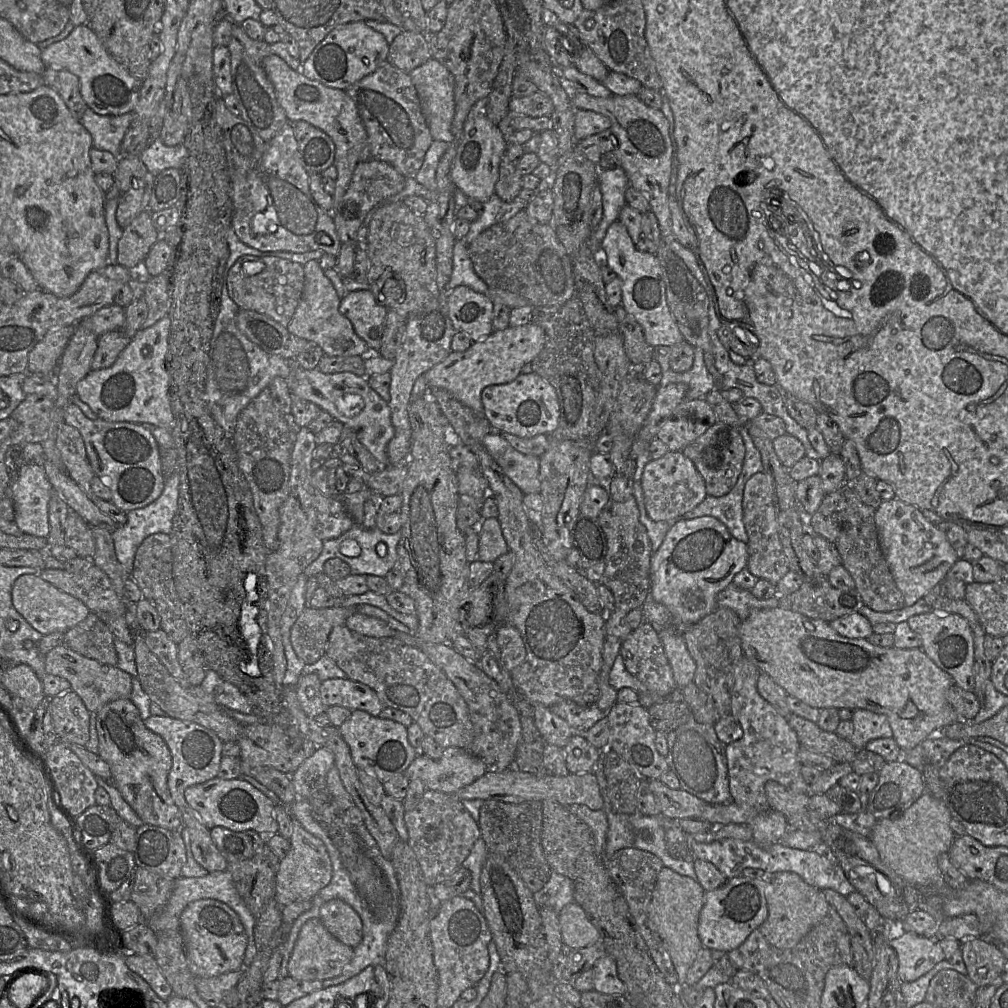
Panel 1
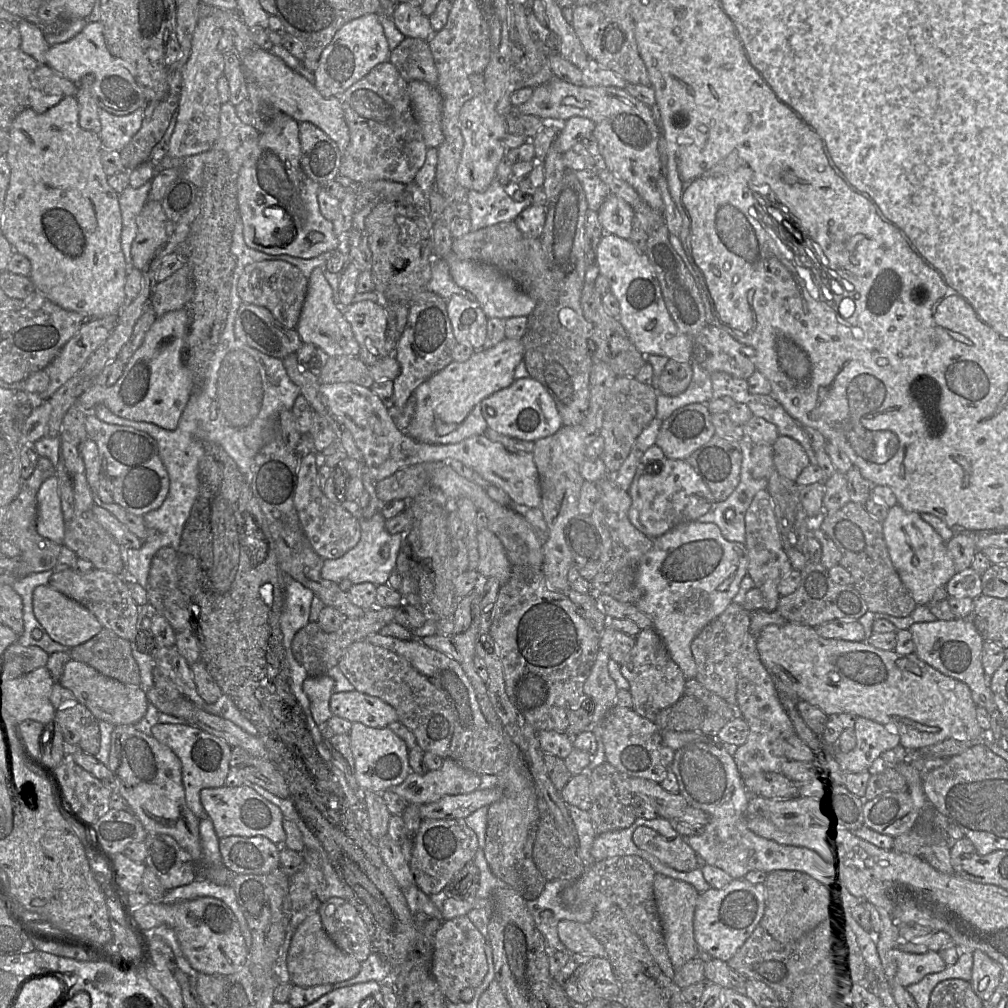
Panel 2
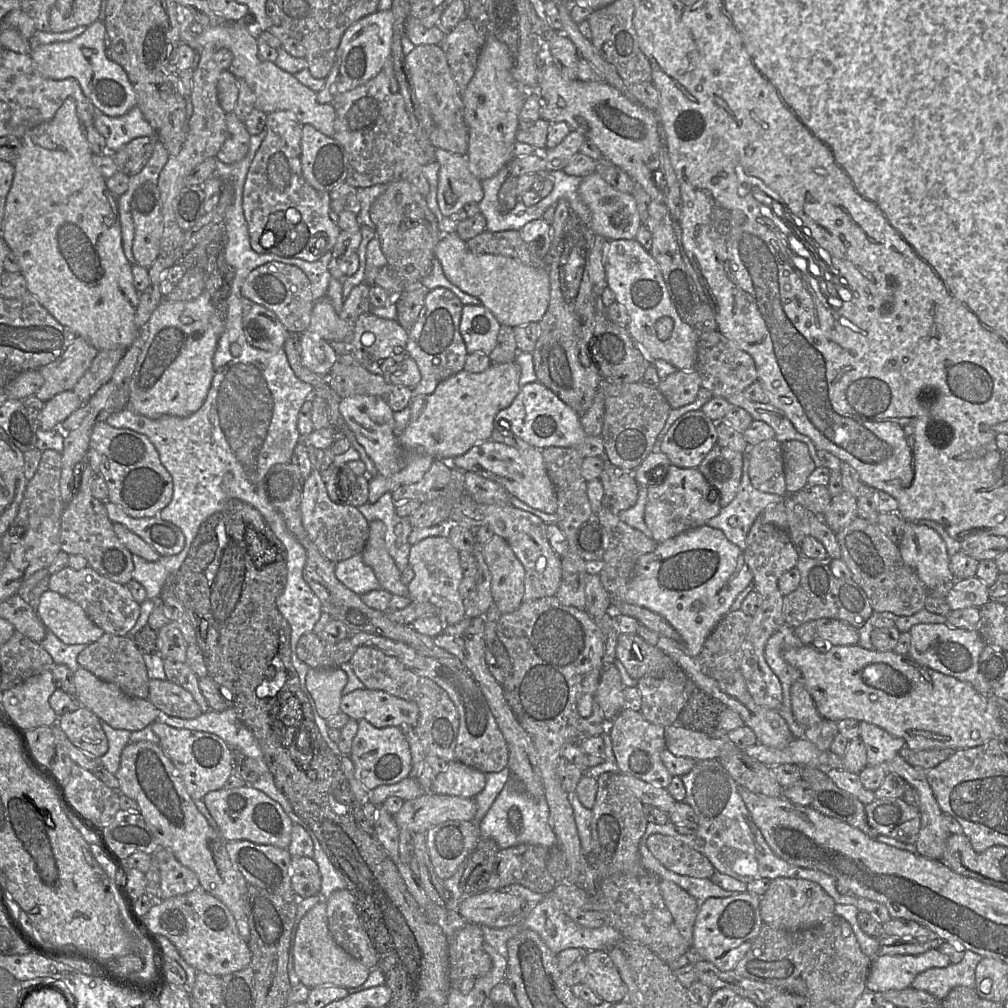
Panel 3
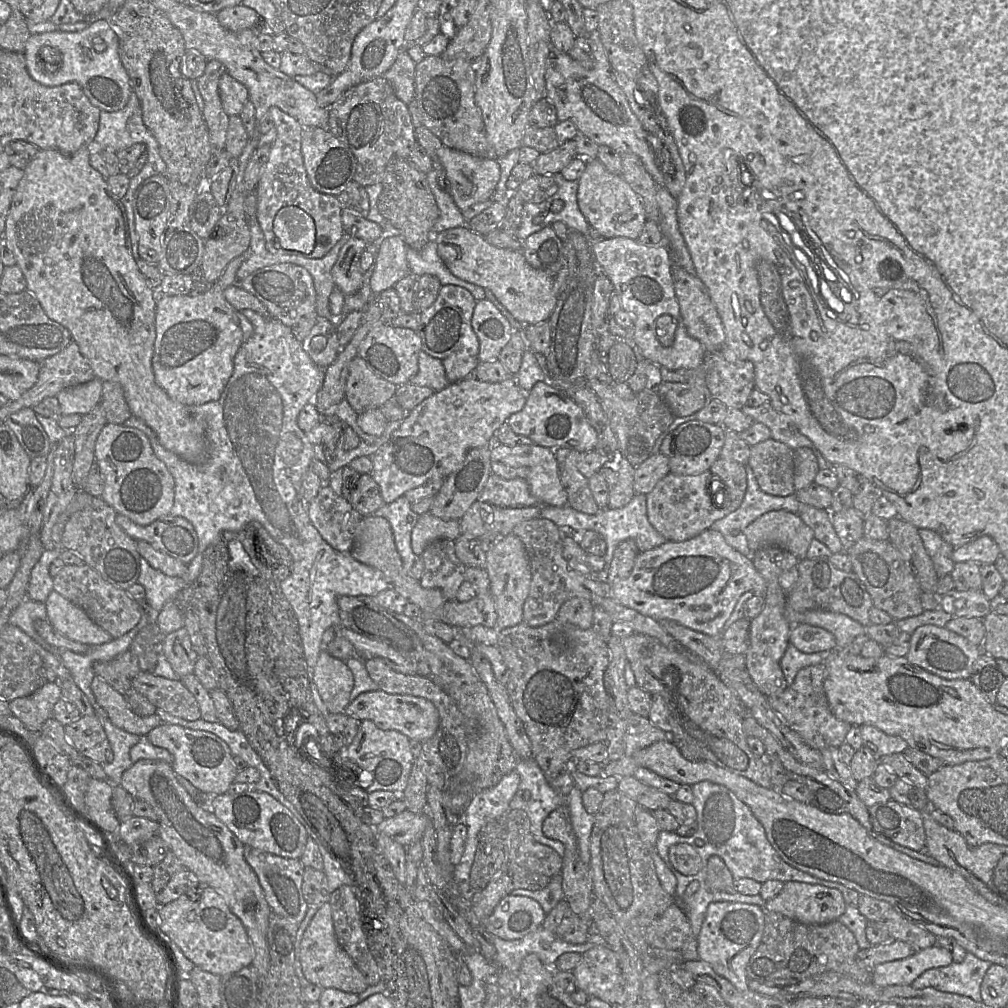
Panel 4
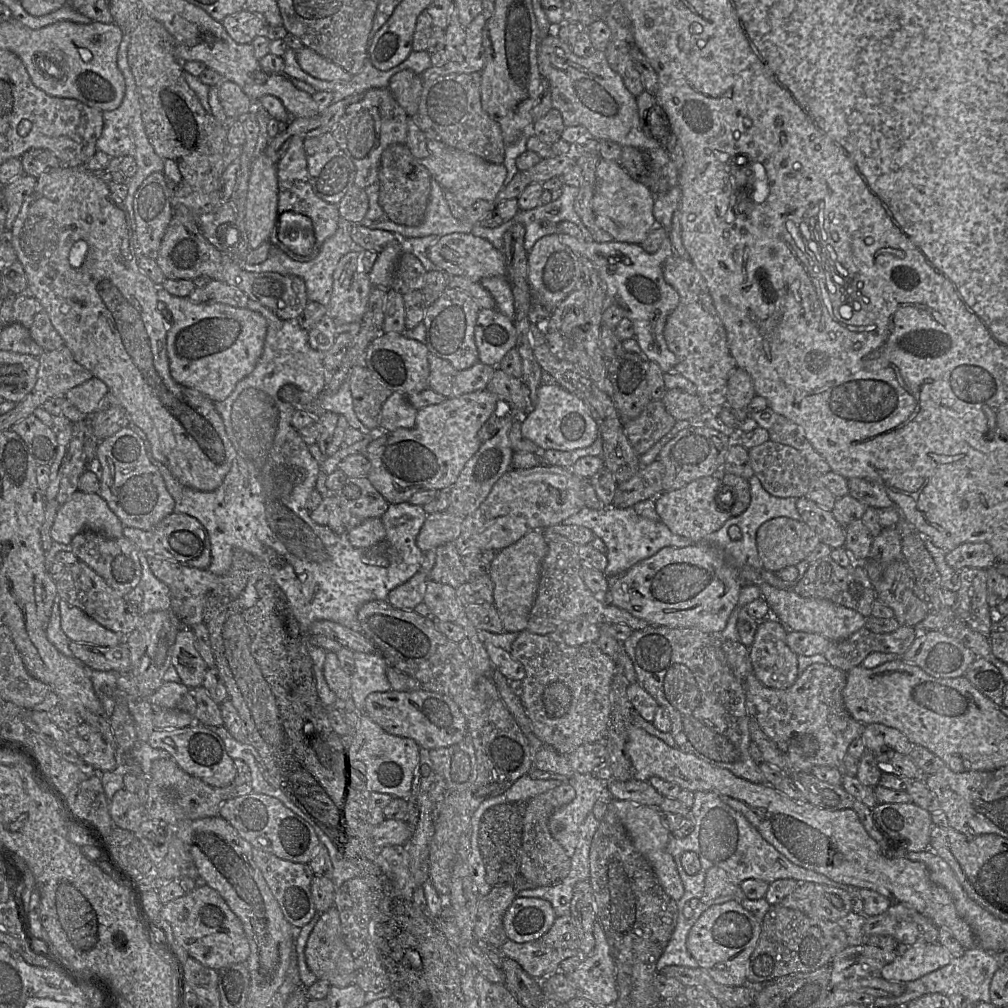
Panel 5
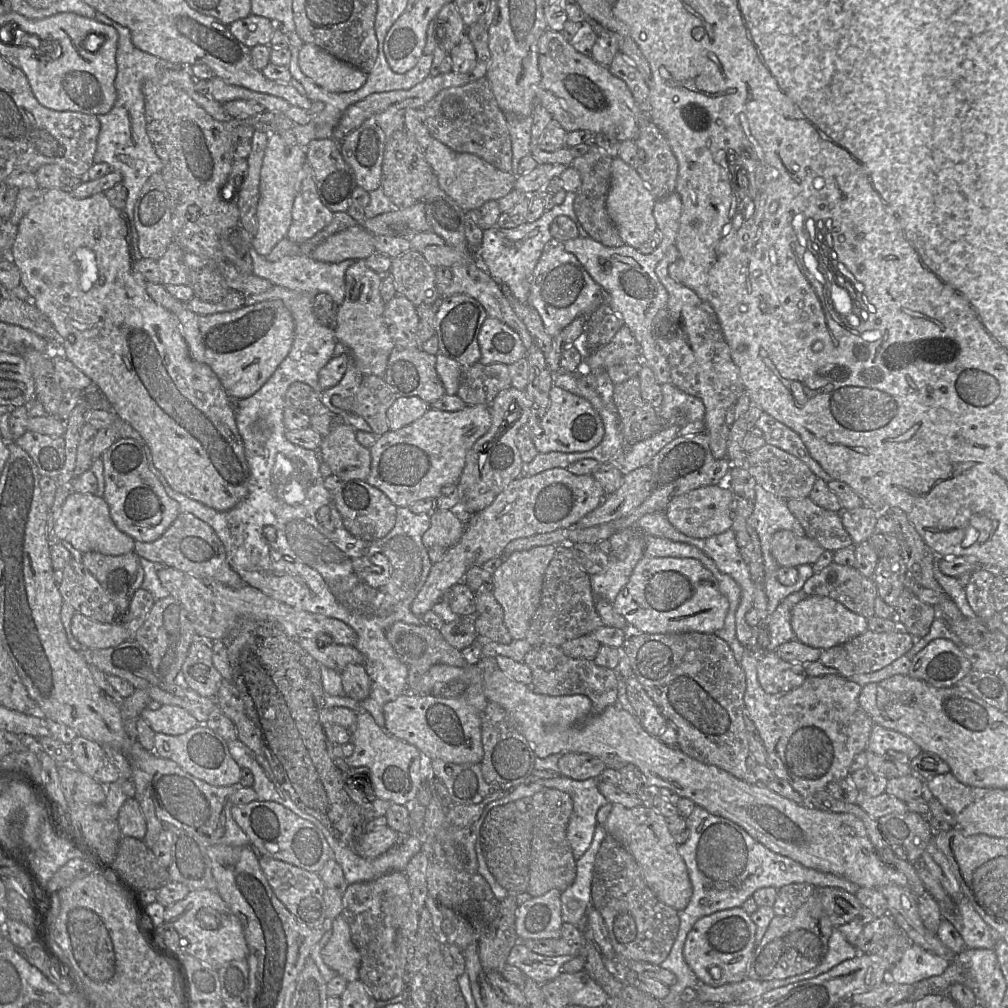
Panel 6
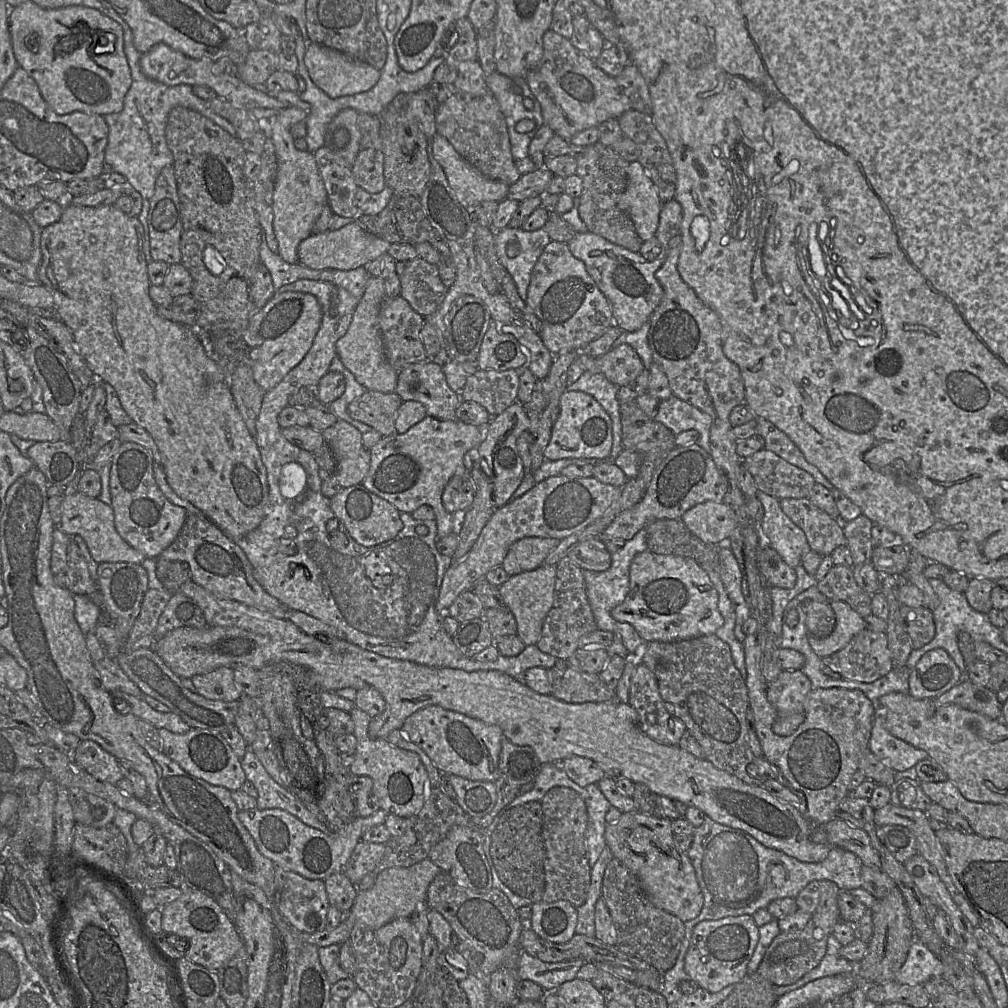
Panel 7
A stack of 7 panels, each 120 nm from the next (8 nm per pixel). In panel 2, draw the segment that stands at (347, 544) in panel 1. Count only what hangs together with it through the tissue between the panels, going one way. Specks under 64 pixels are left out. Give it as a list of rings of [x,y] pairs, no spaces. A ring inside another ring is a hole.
[[[357,501],[341,502],[341,505],[351,512],[361,525],[361,538],[357,545],[345,555],[337,559],[325,559],[321,570],[324,579],[339,583],[343,579],[353,584],[371,582],[375,585],[387,584],[390,575],[395,571],[397,557],[406,542],[406,533],[390,534],[385,527],[386,518],[378,512],[371,518],[364,518],[363,508]]]

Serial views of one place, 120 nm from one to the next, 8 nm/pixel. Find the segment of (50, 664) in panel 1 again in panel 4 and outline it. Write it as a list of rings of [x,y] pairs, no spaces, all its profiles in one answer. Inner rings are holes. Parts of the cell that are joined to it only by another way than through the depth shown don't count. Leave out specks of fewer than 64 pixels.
[[[98,676],[92,680],[91,690],[96,702],[105,711],[107,718],[122,730],[145,736],[162,723],[157,713],[145,717],[135,714],[123,696]]]

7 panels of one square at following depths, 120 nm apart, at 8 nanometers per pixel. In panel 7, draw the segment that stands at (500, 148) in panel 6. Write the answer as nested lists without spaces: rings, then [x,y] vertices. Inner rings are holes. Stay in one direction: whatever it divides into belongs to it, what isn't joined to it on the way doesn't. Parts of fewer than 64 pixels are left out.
[[[488,92],[481,96],[452,93],[439,104],[435,115],[436,133],[445,137],[455,150],[484,176],[508,185],[521,176],[511,154],[509,132],[500,106]]]

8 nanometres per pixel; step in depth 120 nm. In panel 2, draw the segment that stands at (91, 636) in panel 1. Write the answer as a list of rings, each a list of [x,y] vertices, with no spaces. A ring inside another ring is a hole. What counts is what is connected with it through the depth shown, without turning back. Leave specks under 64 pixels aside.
[[[102,630],[70,649],[71,659],[83,662],[100,674],[127,685],[141,686],[140,670],[132,654],[133,643],[112,630]]]

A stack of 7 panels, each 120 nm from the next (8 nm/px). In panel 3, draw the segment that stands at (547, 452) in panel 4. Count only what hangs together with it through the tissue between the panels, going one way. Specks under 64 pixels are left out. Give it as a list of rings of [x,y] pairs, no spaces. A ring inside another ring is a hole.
[[[488,440],[473,446],[460,456],[444,461],[448,461],[450,468],[464,469],[501,484],[510,495],[532,508],[547,514],[556,513],[556,491],[547,473],[542,449],[520,449]]]

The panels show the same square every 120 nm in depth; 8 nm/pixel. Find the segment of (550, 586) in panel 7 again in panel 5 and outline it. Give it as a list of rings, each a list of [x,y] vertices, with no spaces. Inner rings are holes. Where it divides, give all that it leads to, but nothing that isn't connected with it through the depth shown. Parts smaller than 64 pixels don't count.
[[[533,530],[495,553],[489,576],[494,585],[494,605],[506,632],[522,632],[527,629],[529,613],[537,594],[541,565],[547,552],[548,544],[542,530]]]

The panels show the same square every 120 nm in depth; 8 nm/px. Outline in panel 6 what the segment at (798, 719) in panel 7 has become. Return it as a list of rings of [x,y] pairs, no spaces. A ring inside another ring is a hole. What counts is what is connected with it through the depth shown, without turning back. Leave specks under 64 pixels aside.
[[[767,651],[758,658],[758,681],[766,693],[785,694],[803,684],[807,678],[801,663],[782,660],[776,651]]]

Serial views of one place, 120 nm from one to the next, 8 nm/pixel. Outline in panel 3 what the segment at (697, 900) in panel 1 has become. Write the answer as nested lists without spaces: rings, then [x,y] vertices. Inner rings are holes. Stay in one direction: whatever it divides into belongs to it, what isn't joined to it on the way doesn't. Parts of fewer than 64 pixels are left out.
[[[660,879],[658,886],[675,926],[692,948],[694,923],[698,912],[696,900],[687,891],[671,881]]]

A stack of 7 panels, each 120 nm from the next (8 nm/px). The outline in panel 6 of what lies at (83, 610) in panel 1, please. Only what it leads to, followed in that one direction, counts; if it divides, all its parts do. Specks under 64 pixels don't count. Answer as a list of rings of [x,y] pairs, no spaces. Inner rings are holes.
[[[75,612],[70,628],[74,638],[87,649],[107,649],[128,640],[128,631],[121,619],[106,624]]]

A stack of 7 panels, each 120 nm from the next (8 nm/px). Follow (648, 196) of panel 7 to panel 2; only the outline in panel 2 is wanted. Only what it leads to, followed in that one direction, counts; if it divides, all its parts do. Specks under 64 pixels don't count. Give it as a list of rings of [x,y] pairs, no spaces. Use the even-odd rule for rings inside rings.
[[[612,193],[606,197],[598,210],[603,231],[627,240],[631,238],[634,215],[633,207]]]

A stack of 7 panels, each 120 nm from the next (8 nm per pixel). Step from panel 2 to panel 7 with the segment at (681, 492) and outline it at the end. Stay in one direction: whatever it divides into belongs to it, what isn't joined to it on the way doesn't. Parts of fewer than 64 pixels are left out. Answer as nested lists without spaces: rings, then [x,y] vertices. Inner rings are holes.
[[[706,501],[687,510],[681,517],[685,526],[707,544],[724,545],[737,526],[735,512],[726,504]]]

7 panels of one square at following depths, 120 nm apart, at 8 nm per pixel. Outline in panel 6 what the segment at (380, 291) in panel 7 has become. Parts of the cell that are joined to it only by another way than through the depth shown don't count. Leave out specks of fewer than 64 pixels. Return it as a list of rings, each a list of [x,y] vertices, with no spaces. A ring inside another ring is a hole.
[[[355,260],[345,273],[345,297],[336,312],[335,336],[352,350],[362,375],[384,377],[387,361],[395,344],[384,321],[384,302],[380,294],[382,276],[370,269],[365,260]]]

